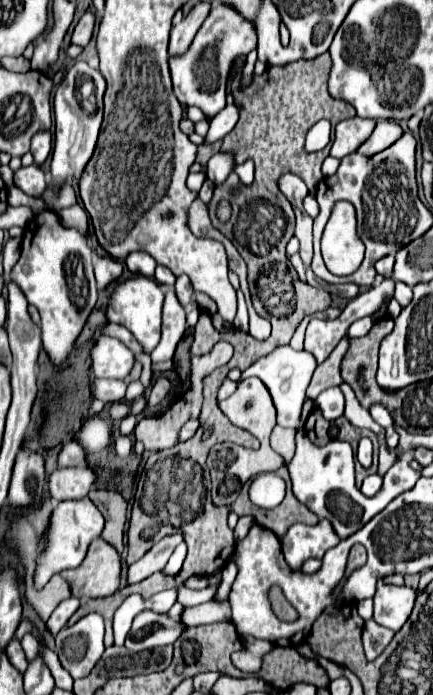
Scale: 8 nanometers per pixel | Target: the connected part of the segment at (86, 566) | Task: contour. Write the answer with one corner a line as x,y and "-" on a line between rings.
98,538
94,540
94,544
90,544
86,560
74,570
64,570
62,578
70,584
76,598
110,596
120,588
120,554
112,544

